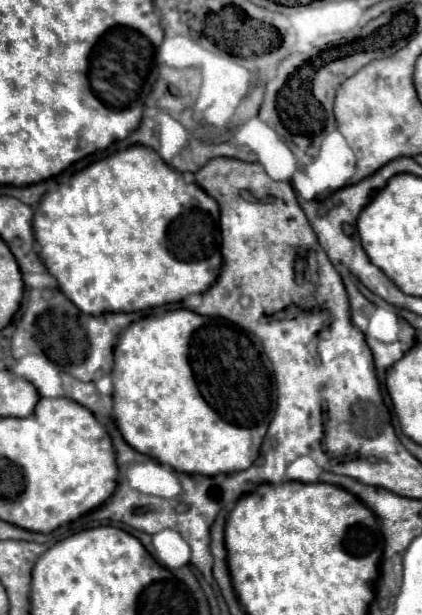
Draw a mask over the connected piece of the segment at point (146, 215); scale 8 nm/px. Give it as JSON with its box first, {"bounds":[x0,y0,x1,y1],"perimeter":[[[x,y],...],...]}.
{"bounds":[33,144,221,316],"perimeter":[[[139,144],[131,146],[127,150],[115,152],[113,156],[107,156],[107,158],[87,166],[85,170],[77,172],[71,178],[71,184],[61,184],[57,190],[47,192],[37,206],[37,212],[33,218],[33,232],[35,232],[35,240],[39,244],[41,262],[45,264],[49,274],[57,280],[59,290],[73,304],[77,304],[77,308],[81,308],[81,312],[89,312],[91,316],[99,316],[103,312],[139,312],[139,310],[145,310],[151,306],[181,302],[191,294],[205,292],[217,278],[215,268],[219,270],[219,266],[221,266],[221,252],[219,252],[221,232],[219,232],[219,206],[217,206],[217,202],[207,192],[203,192],[197,184],[187,184],[183,180],[181,172],[177,172],[169,164],[165,164],[155,150],[151,150],[147,146],[139,146]]]}

